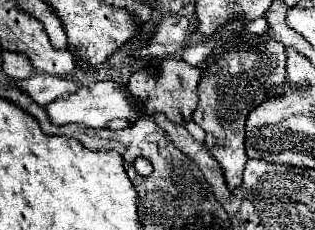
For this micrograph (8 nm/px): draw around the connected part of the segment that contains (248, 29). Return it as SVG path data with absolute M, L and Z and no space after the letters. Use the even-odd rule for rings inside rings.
M261 17L261 19L257 19L257 21L251 21L251 23L245 23L245 33L247 33L247 37L251 37L251 35L265 35L265 31L267 31L267 19L265 17Z

